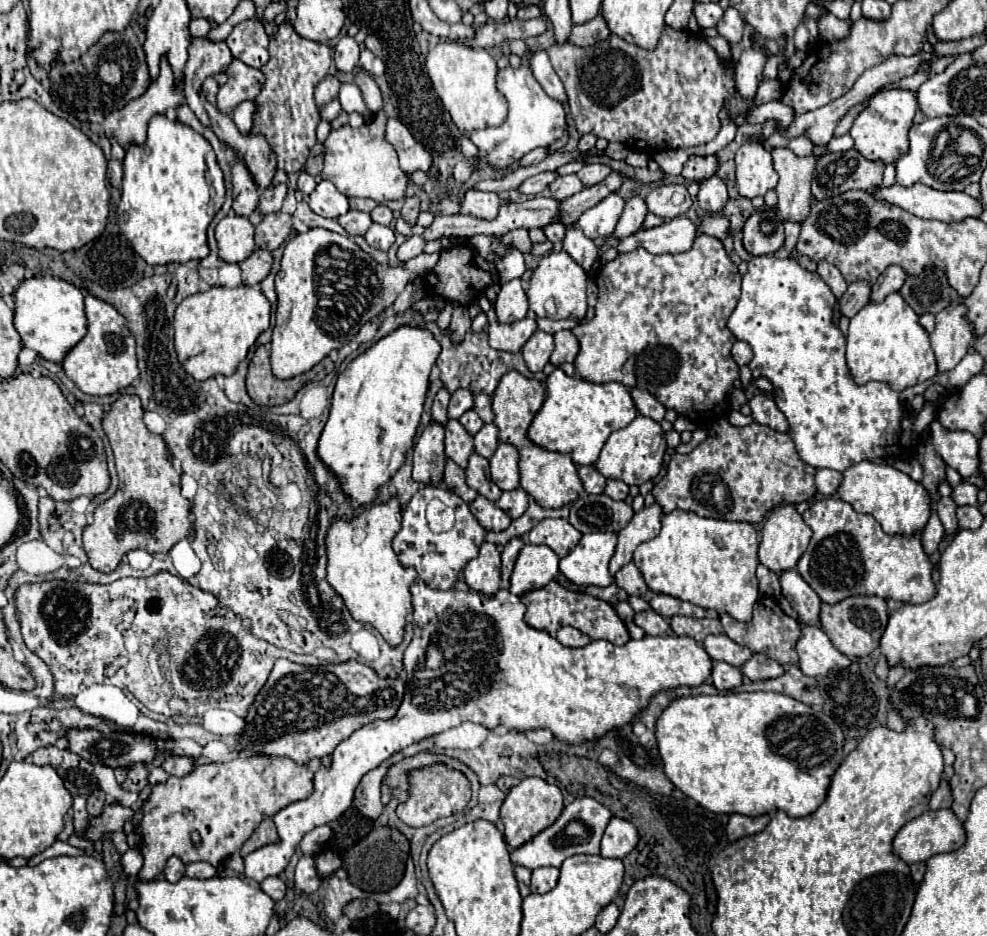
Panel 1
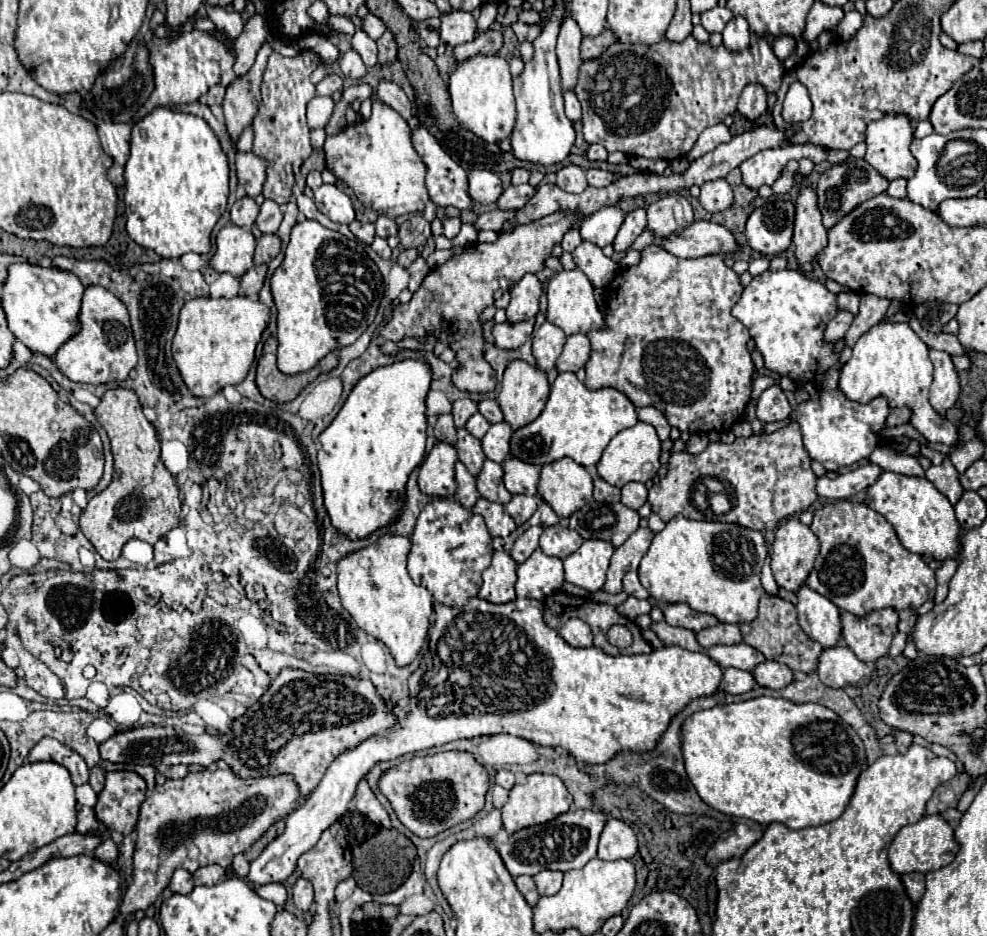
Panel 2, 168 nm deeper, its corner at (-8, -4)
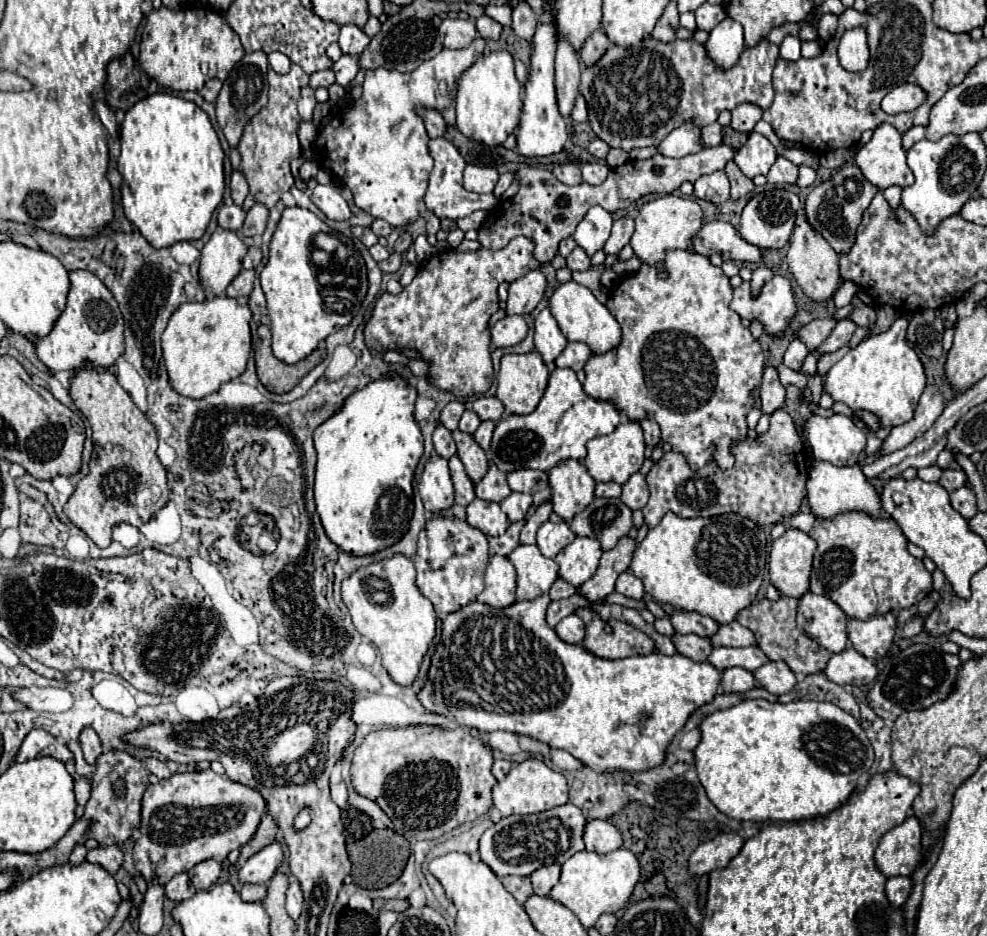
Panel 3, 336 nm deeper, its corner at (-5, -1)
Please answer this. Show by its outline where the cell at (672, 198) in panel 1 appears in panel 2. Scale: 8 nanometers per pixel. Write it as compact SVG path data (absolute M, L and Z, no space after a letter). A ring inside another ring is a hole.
M667 194L647 208L647 228L657 236L669 236L693 222L693 208L681 194Z

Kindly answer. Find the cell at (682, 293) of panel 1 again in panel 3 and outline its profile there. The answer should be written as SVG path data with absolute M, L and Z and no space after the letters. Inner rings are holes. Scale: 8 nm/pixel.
M670 251L668 257L666 257L666 269L670 273L668 279L660 279L658 277L658 271L650 265L642 265L640 271L628 279L624 279L616 289L614 293L610 295L610 299L606 301L606 307L608 311L616 317L616 321L622 325L622 343L618 345L618 349L612 349L604 355L592 355L590 361L586 363L584 371L586 371L586 381L584 381L584 391L588 397L596 399L596 401L610 401L616 405L616 409L626 415L630 421L642 421L646 419L646 415L654 417L654 421L660 425L660 431L662 431L662 441L670 443L672 445L672 451L678 451L684 455L686 463L690 465L692 471L698 471L702 469L704 465L708 463L716 463L722 471L730 469L734 465L734 455L730 453L730 447L734 443L740 443L744 437L746 437L746 431L748 431L748 425L746 425L746 415L748 411L754 409L754 389L760 387L760 381L762 381L762 371L764 371L764 353L762 353L762 347L760 343L752 337L750 329L742 327L740 323L740 317L728 307L730 301L732 301L732 287L730 287L730 281L728 277L722 273L720 267L714 267L708 257L704 255L698 255L698 253L688 253L688 251Z

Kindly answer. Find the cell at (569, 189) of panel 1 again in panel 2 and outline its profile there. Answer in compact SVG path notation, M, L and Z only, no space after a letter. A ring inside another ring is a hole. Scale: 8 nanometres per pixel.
M565 166L557 172L557 186L565 192L571 194L581 194L587 188L587 178L585 178L585 170L581 170L579 166Z

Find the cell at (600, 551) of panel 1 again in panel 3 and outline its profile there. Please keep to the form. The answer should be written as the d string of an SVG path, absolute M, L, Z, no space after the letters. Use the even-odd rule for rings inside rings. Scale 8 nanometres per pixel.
M576 537L556 555L556 563L560 567L558 575L570 585L578 587L596 573L600 555L602 555L602 547L596 539Z

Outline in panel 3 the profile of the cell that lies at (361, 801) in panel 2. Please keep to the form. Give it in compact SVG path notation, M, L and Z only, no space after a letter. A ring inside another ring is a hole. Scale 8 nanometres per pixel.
M336 783L330 787L330 795L332 795L332 801L338 805L338 807L346 807L348 805L348 793L346 793L346 785L344 783Z

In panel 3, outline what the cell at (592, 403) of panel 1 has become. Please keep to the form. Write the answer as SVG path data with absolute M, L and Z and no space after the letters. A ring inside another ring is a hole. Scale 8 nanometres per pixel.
M556 369L550 373L548 387L538 407L528 415L508 415L496 423L490 443L490 461L500 471L510 473L518 469L550 471L566 459L584 459L586 443L598 435L608 435L620 423L620 413L608 401L604 405L590 399L572 369Z

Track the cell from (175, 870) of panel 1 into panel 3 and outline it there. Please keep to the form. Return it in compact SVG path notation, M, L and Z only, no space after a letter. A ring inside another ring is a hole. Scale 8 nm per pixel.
M186 873L174 875L174 877L164 885L164 889L166 889L166 897L168 897L170 901L176 901L176 903L180 903L180 901L184 901L184 899L190 899L190 897L196 893L196 889L190 885L190 879L188 879Z

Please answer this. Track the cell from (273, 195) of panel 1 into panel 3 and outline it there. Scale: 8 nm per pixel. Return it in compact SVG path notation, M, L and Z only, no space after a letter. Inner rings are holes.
M254 205L248 213L246 213L246 221L242 225L242 235L244 237L256 237L262 235L266 229L266 221L268 221L268 209L264 205Z

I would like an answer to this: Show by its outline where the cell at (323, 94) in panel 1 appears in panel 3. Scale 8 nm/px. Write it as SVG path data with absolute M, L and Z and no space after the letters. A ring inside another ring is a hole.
M330 69L324 71L314 71L310 75L310 87L318 89L318 87L330 87L334 83L334 73Z

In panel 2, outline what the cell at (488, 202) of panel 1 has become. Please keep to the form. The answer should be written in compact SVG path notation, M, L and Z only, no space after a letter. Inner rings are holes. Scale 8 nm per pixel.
M471 170L469 172L469 196L475 204L489 206L499 200L499 194L503 194L501 180L495 172L489 170Z

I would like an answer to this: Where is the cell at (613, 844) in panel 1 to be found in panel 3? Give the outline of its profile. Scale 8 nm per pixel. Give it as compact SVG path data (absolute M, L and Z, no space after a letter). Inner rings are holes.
M592 819L584 825L584 845L586 851L610 853L622 847L622 835L610 821Z

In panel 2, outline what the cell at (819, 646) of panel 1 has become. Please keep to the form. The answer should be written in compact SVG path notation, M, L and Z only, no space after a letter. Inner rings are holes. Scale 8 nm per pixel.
M837 644L821 652L817 676L829 688L845 688L849 684L869 680L871 668L861 662L847 646Z

